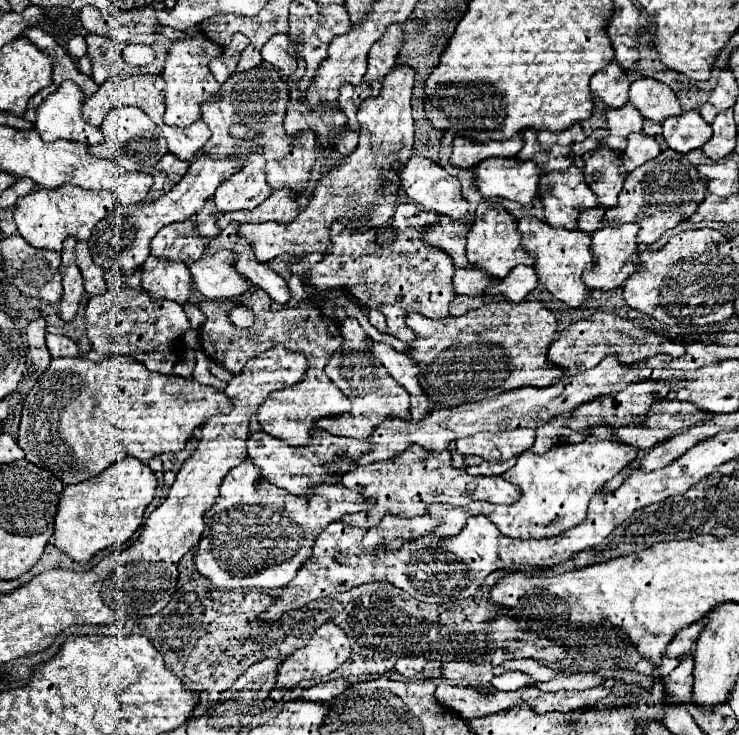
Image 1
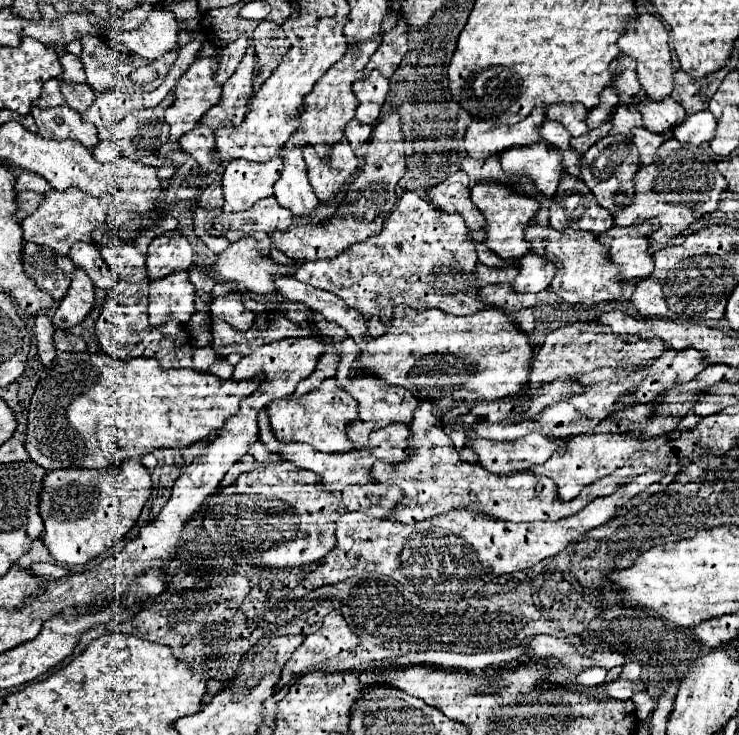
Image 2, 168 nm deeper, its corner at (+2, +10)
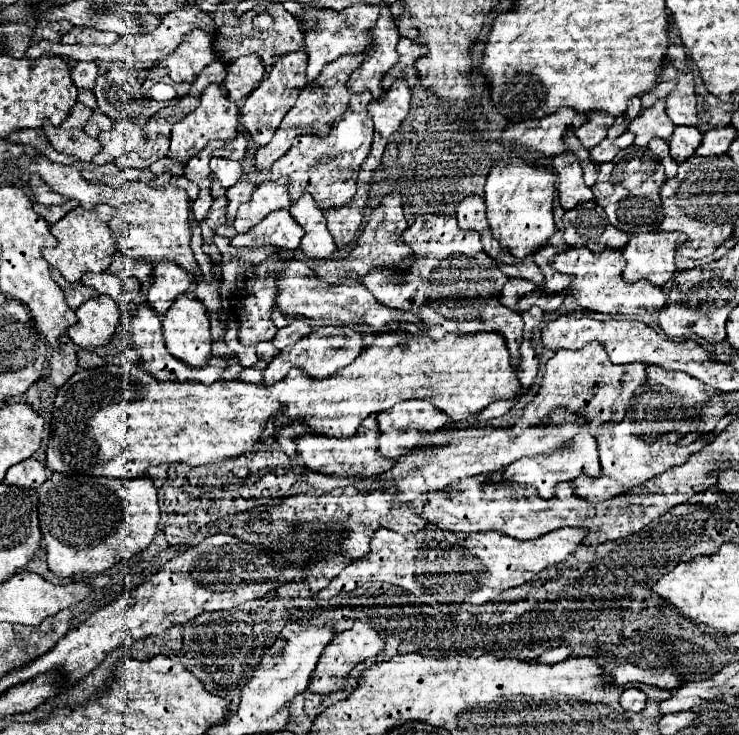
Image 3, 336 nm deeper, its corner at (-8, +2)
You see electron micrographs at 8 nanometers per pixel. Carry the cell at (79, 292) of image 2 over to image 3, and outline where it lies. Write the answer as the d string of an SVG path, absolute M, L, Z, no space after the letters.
M106 295L86 301L78 307L78 325L68 329L68 337L82 349L96 349L110 343L110 337L116 333L120 311L114 301Z

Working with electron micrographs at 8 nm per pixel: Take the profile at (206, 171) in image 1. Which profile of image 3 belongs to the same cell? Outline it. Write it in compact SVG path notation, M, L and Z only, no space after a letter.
M356 3L344 11L332 11L332 9L322 9L318 11L318 21L320 27L306 33L306 53L308 53L308 83L316 81L318 73L322 71L324 65L332 63L334 59L342 55L354 55L362 53L370 43L370 29L376 25L380 17L380 11L376 5L366 5L366 3Z

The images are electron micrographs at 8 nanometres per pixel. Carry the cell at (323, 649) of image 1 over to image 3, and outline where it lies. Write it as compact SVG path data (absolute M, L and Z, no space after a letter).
M354 621L354 627L348 629L348 631L338 633L338 637L334 637L334 641L330 641L330 645L326 647L326 653L322 653L322 661L318 661L318 669L314 671L314 681L318 681L318 683L314 683L316 687L312 691L316 691L316 693L332 693L332 691L344 689L346 679L350 677L350 671L358 663L376 657L382 649L384 649L384 639L378 635L378 631L374 631L364 621Z

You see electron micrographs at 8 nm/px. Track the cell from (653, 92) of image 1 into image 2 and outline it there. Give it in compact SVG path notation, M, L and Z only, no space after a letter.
M644 95L644 99L636 107L642 113L644 127L648 127L652 133L662 133L666 129L672 129L686 117L682 105L676 103L672 97L664 97L662 101L652 101L648 95Z

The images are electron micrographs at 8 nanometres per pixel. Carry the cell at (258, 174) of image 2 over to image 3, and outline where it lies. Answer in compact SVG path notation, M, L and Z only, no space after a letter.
M274 181L262 183L254 191L252 199L246 205L240 205L238 215L234 219L234 227L238 233L248 233L268 213L288 207L290 207L290 199L286 197L286 189L282 189L282 185L274 185Z

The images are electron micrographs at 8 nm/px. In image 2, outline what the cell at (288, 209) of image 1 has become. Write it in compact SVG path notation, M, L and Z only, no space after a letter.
M276 197L260 199L256 205L252 205L246 211L240 213L222 213L214 219L214 229L218 233L226 233L230 229L240 229L240 231L272 231L280 229L286 231L292 223L292 211L282 207Z

